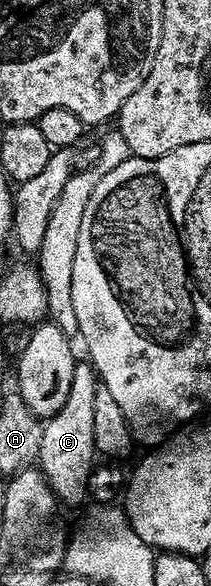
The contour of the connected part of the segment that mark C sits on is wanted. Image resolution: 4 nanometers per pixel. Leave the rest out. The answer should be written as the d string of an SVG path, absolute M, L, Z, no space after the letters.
M78 362L75 374L71 378L71 394L67 394L67 402L43 424L43 438L39 442L39 454L36 463L50 490L62 505L77 504L87 496L89 476L95 467L95 425L94 407L95 390L99 387L99 377L88 362Z

